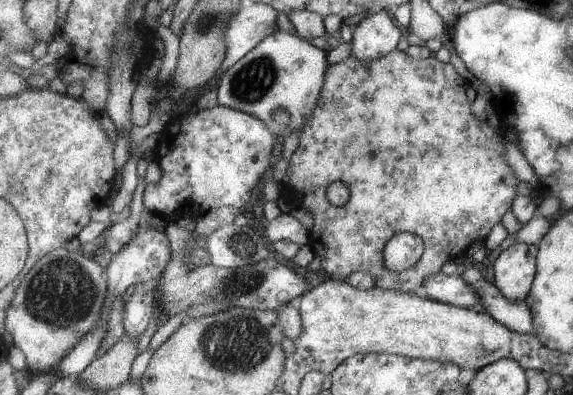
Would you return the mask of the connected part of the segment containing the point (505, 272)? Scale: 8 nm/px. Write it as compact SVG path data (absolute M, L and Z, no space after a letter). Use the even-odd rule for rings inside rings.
M514 243L493 263L495 284L509 301L528 301L537 275L539 248L526 243Z

